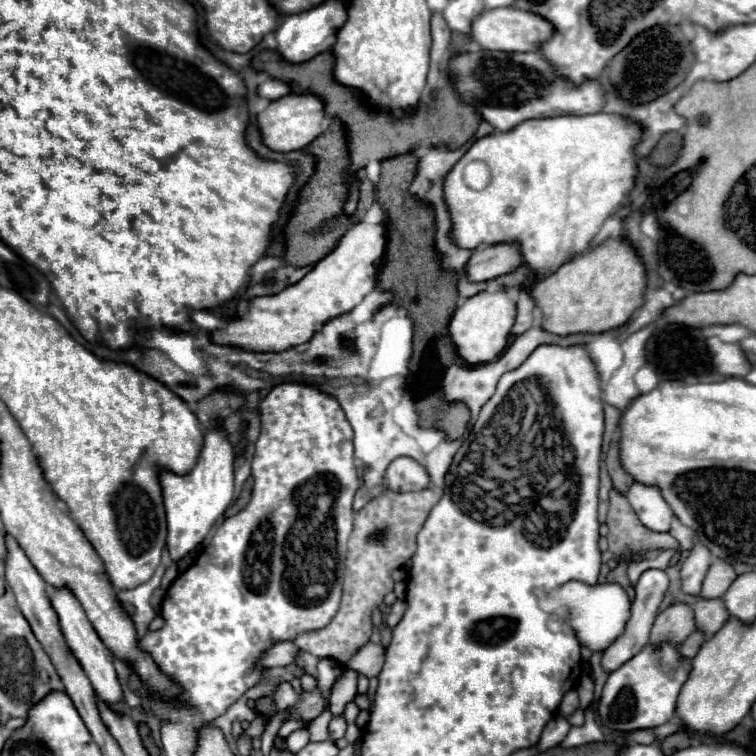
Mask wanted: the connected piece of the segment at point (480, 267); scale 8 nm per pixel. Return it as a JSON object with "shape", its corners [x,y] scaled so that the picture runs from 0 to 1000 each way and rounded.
{"shape":[[[656,323],[627,331],[616,349],[622,373],[643,373],[656,365],[672,362],[688,349],[688,331],[683,323]]]}

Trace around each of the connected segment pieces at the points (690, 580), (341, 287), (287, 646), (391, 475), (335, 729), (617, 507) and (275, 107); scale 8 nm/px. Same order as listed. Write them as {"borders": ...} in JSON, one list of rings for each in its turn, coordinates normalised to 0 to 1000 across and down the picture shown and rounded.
{"borders":[[[[921,720],[913,728],[913,735],[907,738],[907,743],[902,746],[902,754],[899,754],[902,780],[907,786],[923,788],[923,783],[929,778],[929,767],[931,767],[937,751],[939,751],[937,738],[939,738],[939,730],[931,722],[926,722],[926,720]]],[[[474,294],[447,317],[442,333],[429,339],[394,376],[360,392],[341,392],[328,399],[323,418],[307,421],[299,434],[278,442],[288,458],[310,458],[328,466],[376,466],[405,455],[421,431],[468,410],[484,389],[497,381],[497,362],[511,325],[511,302],[505,296]]],[[[368,849],[360,857],[354,857],[352,862],[344,865],[341,878],[347,884],[360,884],[360,881],[381,881],[392,873],[394,857],[389,849]]],[[[524,606],[511,627],[511,643],[519,651],[540,651],[540,648],[561,648],[569,640],[566,624],[545,606]]],[[[455,947],[439,950],[439,955],[437,955],[437,979],[444,981],[444,979],[455,976],[455,968],[458,968],[458,952],[455,952]]],[[[807,651],[807,675],[802,683],[804,696],[804,728],[823,738],[833,735],[836,743],[847,743],[862,728],[899,728],[899,717],[886,706],[870,706],[847,693],[831,661],[817,651]]],[[[381,124],[370,132],[357,135],[354,143],[339,153],[339,161],[344,169],[347,188],[360,201],[386,201],[386,198],[405,196],[426,175],[426,169],[431,164],[431,151],[429,151],[426,135],[418,127]]]]}

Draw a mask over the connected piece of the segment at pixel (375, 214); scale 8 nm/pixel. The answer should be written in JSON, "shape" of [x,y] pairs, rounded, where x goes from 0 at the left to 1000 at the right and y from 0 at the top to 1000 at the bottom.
{"shape":[[[496,263],[493,272],[484,282],[481,291],[485,291],[489,295],[507,295],[508,288],[509,286],[507,284],[500,263]]]}

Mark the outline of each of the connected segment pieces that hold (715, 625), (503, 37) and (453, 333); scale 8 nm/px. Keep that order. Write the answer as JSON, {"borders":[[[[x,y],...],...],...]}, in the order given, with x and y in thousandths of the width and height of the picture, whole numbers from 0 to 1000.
{"borders":[[[[952,791],[947,794],[923,794],[918,802],[918,820],[921,820],[921,833],[931,836],[934,841],[942,841],[960,825],[963,810],[955,799]]],[[[653,11],[632,19],[624,29],[622,50],[632,56],[640,66],[667,66],[667,69],[701,69],[709,66],[717,56],[722,56],[730,45],[728,29],[706,21],[701,16],[690,16],[683,11]]],[[[667,384],[635,386],[619,394],[608,407],[603,407],[593,429],[593,439],[595,450],[601,450],[601,460],[606,460],[606,471],[611,474],[611,479],[619,484],[632,484],[659,474],[672,455],[672,439],[680,431],[680,421],[683,405]]]]}

